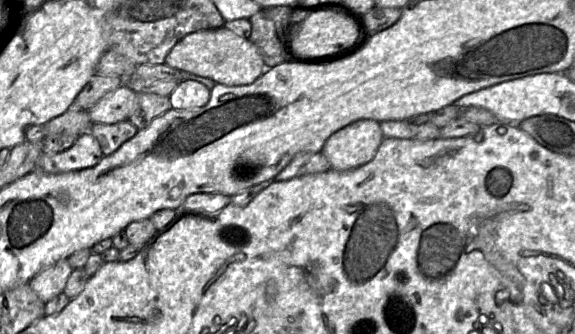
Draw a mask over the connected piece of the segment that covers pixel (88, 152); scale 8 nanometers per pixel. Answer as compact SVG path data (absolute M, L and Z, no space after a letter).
M86 132L65 151L51 155L41 153L34 169L51 174L83 170L95 166L102 157L98 140Z

